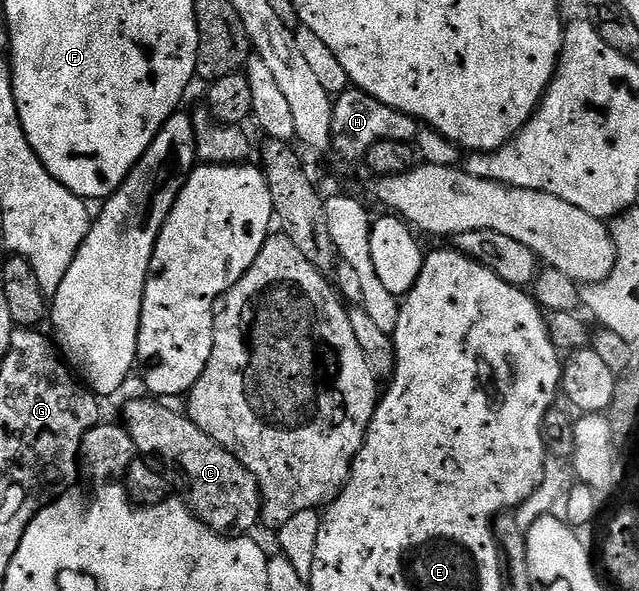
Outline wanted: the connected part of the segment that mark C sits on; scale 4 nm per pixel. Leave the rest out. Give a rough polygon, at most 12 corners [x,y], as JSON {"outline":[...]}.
{"outline":[[144,398],[123,420],[212,531],[261,523],[253,474],[188,414]]}

